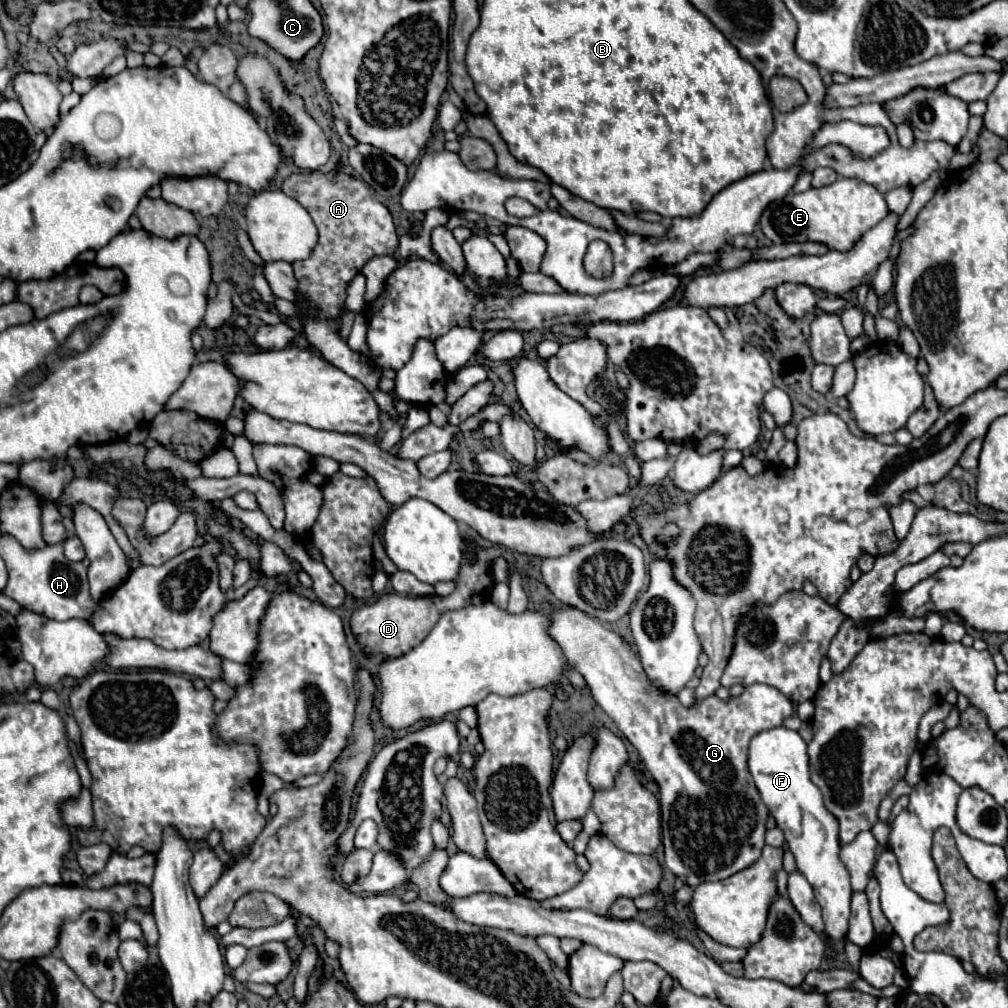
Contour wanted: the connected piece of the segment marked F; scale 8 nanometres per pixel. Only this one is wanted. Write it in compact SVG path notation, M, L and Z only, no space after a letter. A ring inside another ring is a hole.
M787 727L761 731L749 745L749 771L763 803L775 817L777 827L781 827L785 833L787 845L797 861L797 871L805 875L815 891L815 899L823 909L827 937L845 937L849 929L849 903L853 891L849 885L849 871L839 859L839 821L827 813L819 787L811 783L807 743L797 731Z

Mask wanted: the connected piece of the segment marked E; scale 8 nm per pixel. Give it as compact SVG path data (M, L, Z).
M839 177L833 185L809 189L805 193L789 193L785 199L771 203L763 211L759 227L773 243L817 241L829 249L845 253L855 245L855 241L859 241L859 237L863 237L867 229L887 217L887 213L887 203L873 185Z

